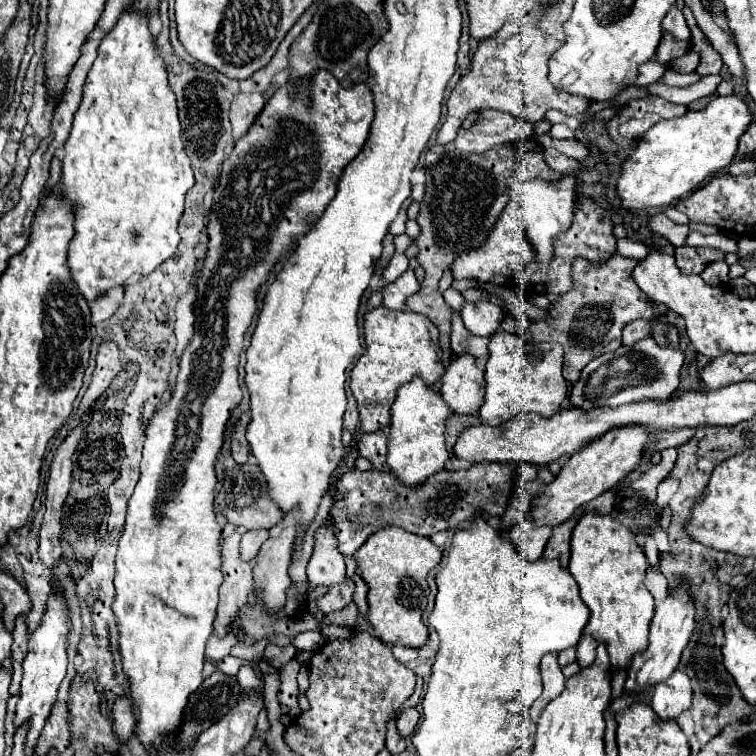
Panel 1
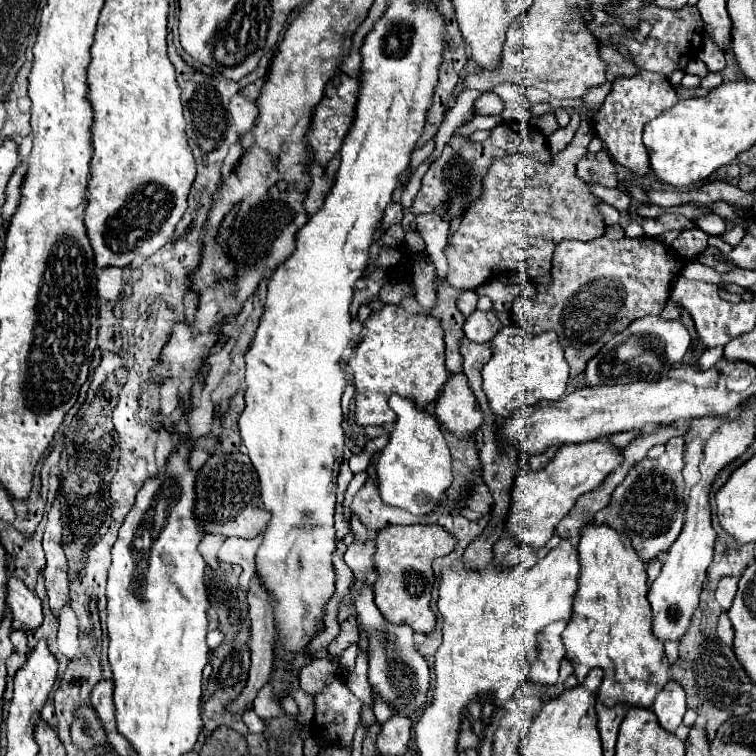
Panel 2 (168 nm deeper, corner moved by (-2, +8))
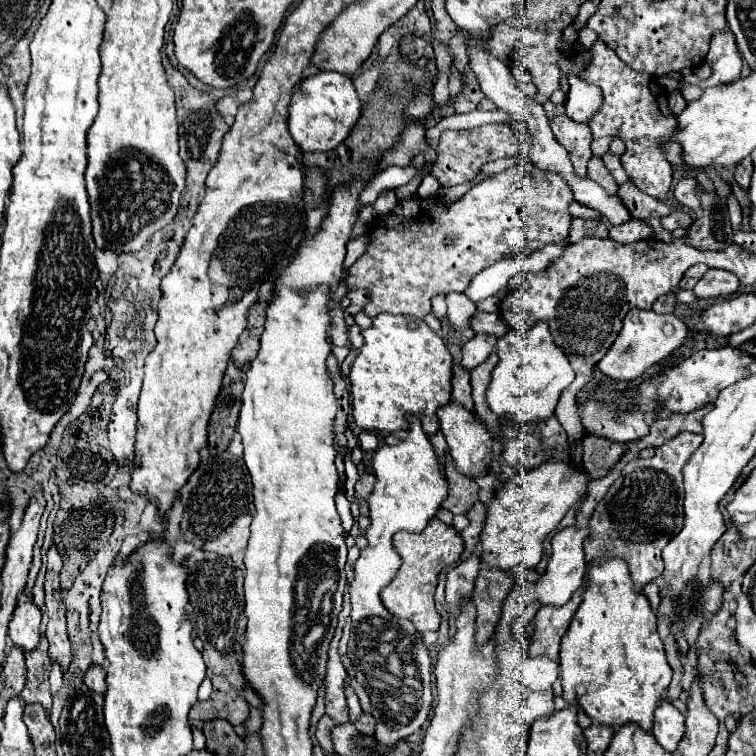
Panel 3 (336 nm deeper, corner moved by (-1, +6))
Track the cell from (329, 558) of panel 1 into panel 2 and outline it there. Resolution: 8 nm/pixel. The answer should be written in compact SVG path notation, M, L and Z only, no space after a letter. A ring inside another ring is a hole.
M363 451L359 455L351 455L351 459L349 459L349 467L353 473L367 469L367 465L369 465L369 451Z

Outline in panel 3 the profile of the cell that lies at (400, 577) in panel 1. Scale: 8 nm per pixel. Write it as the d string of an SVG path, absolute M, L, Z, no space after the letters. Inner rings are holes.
M432 519L422 533L398 531L394 535L392 543L394 543L394 549L398 549L402 565L400 565L398 575L390 581L390 585L386 585L382 589L380 599L394 617L410 619L420 633L436 631L440 625L440 615L434 607L436 577L446 565L454 563L460 557L460 553L464 549L464 541L454 527L444 525L440 519Z

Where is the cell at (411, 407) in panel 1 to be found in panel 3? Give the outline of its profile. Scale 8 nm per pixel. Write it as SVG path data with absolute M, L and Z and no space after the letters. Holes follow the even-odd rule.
M406 415L406 419L410 423L408 435L396 445L380 447L372 459L376 483L374 483L370 497L366 499L370 505L370 527L366 531L368 547L360 553L358 561L354 563L354 581L350 585L352 637L348 643L348 657L354 663L354 673L356 673L358 683L366 689L366 693L370 695L372 707L374 707L372 715L378 721L374 737L380 743L386 743L388 747L394 747L400 739L418 731L428 719L430 705L432 705L432 687L430 687L432 685L432 661L430 661L426 645L422 643L422 635L416 631L416 627L408 619L394 619L380 601L380 589L384 589L400 569L400 557L392 549L392 535L400 529L420 533L428 525L428 521L436 515L436 511L440 509L442 501L448 495L448 483L442 471L444 469L442 461L436 455L436 449L430 443L428 435L422 431L420 419L412 415Z

